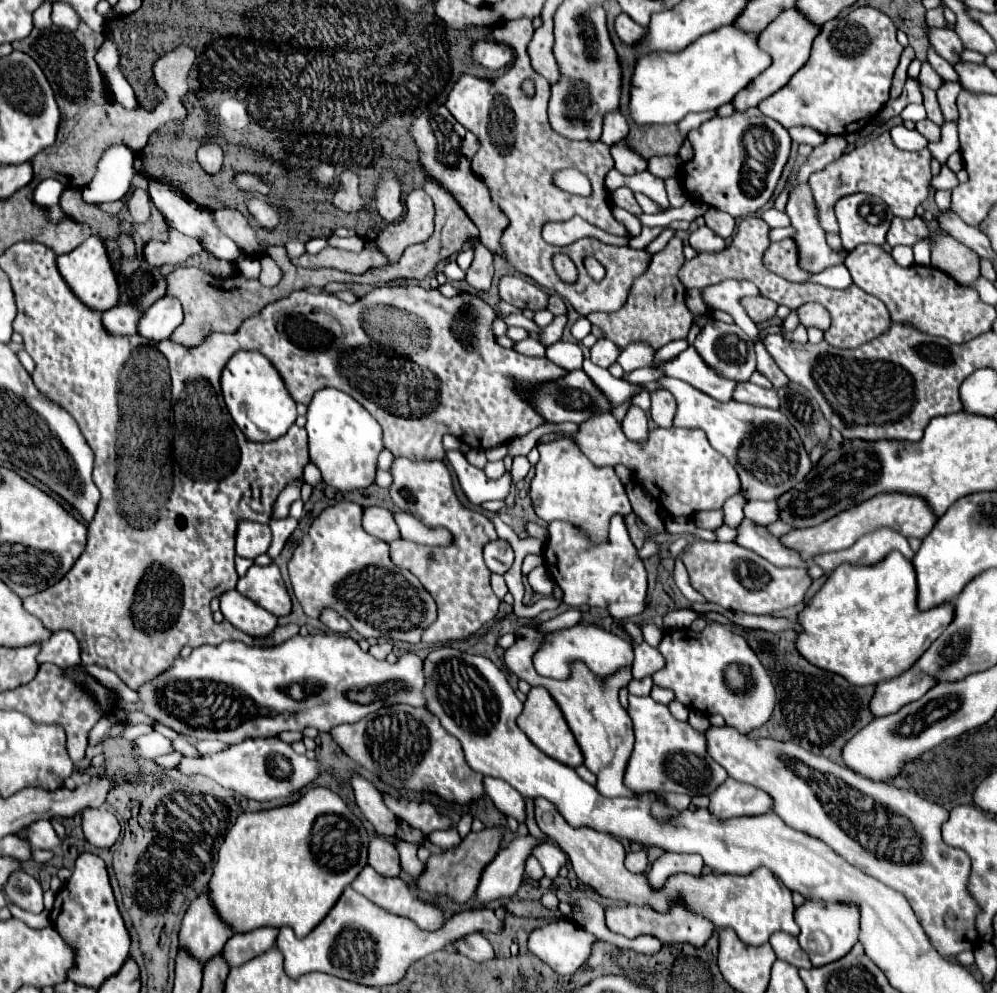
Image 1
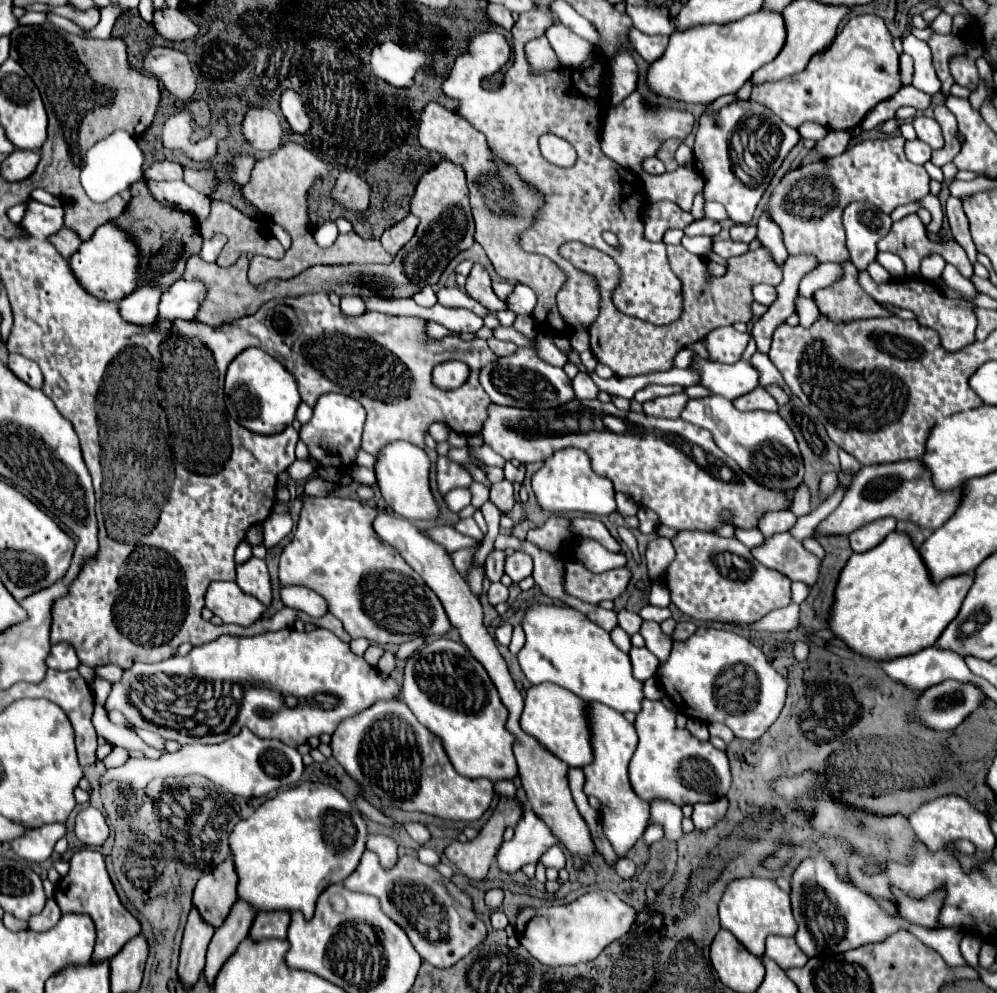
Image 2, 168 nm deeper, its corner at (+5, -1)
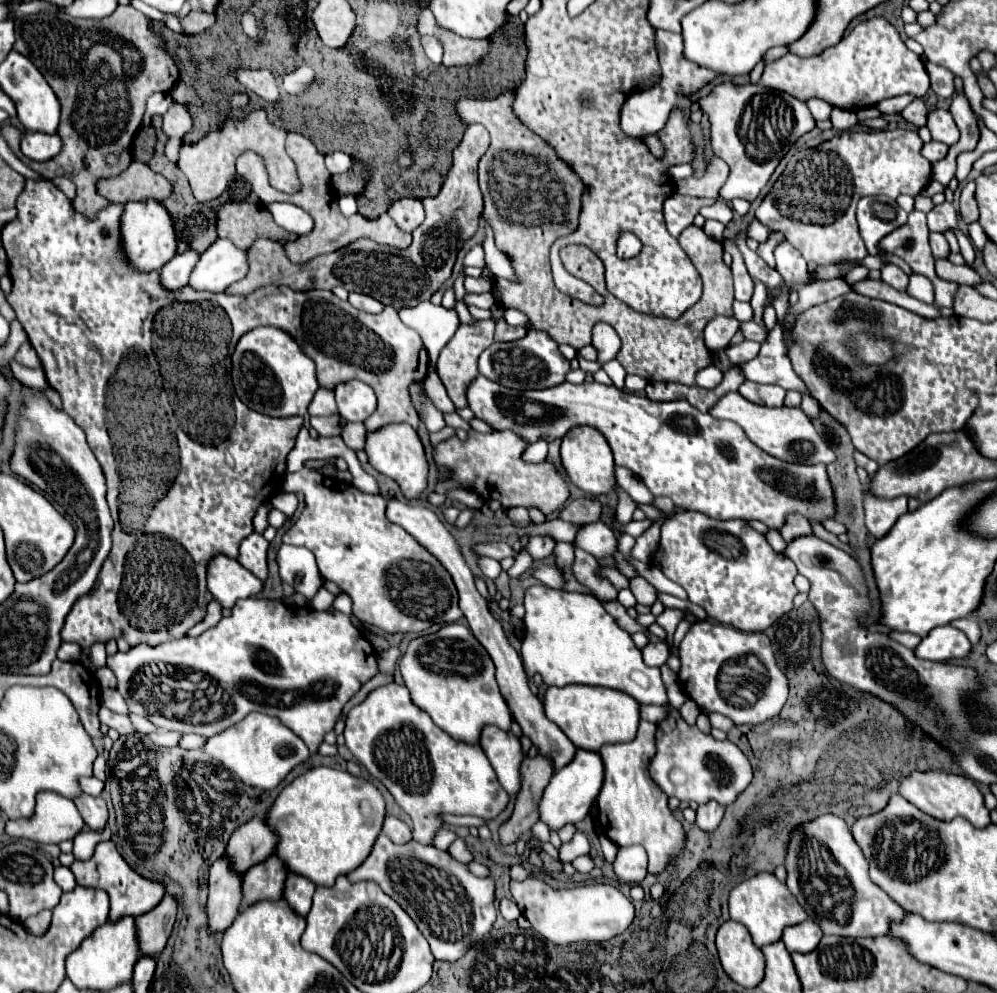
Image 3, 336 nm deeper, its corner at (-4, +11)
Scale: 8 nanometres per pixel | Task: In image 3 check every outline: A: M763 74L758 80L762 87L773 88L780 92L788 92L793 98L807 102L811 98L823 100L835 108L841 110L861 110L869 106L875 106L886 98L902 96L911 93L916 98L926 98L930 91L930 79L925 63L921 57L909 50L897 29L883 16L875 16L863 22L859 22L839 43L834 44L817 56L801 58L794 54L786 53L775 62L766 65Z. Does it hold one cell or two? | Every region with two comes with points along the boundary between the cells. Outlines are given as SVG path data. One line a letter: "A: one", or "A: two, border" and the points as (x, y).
A: one

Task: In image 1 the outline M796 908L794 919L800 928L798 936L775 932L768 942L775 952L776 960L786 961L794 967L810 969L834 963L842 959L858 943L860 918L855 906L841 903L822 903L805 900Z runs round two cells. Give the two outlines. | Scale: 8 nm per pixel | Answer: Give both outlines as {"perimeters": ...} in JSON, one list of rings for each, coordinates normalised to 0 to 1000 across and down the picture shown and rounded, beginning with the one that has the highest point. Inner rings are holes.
{"perimeters":[[[[807,906],[798,914],[796,925],[802,935],[800,948],[813,967],[814,974],[823,974],[845,966],[861,950],[863,924],[858,912]]],[[[777,939],[770,949],[777,959],[778,967],[788,968],[796,974],[812,976],[813,967],[801,951],[800,943],[791,942],[787,939]]]]}

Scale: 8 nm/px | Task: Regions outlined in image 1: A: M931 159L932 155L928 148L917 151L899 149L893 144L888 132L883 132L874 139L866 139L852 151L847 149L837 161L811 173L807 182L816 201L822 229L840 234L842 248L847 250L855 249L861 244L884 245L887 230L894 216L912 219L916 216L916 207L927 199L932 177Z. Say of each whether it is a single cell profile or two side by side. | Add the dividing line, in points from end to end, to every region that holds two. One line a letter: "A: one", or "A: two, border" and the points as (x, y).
A: two, border (894, 215), (876, 195), (853, 192), (842, 196), (833, 205), (838, 232)

